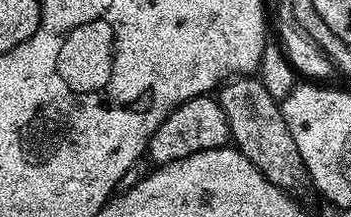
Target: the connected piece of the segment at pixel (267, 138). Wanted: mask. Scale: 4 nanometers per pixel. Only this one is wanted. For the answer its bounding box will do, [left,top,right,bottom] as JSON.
[217,77,309,192]

